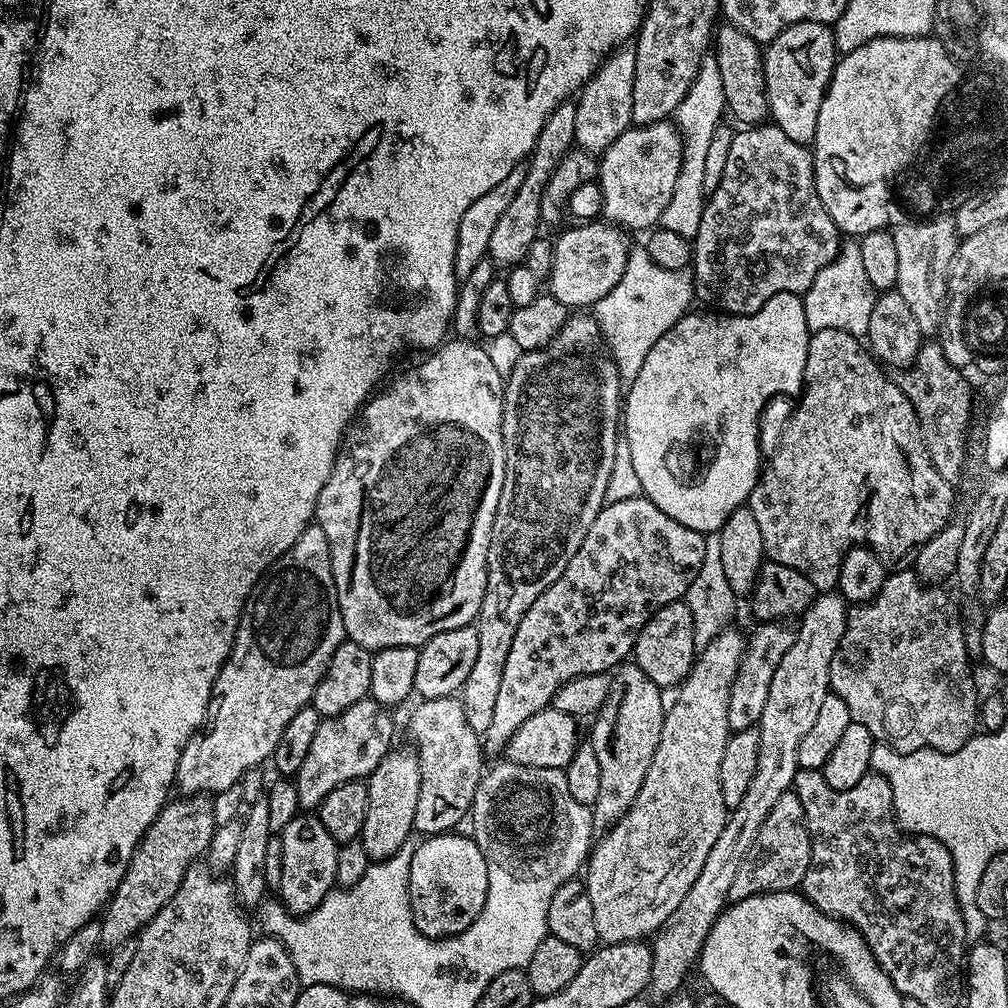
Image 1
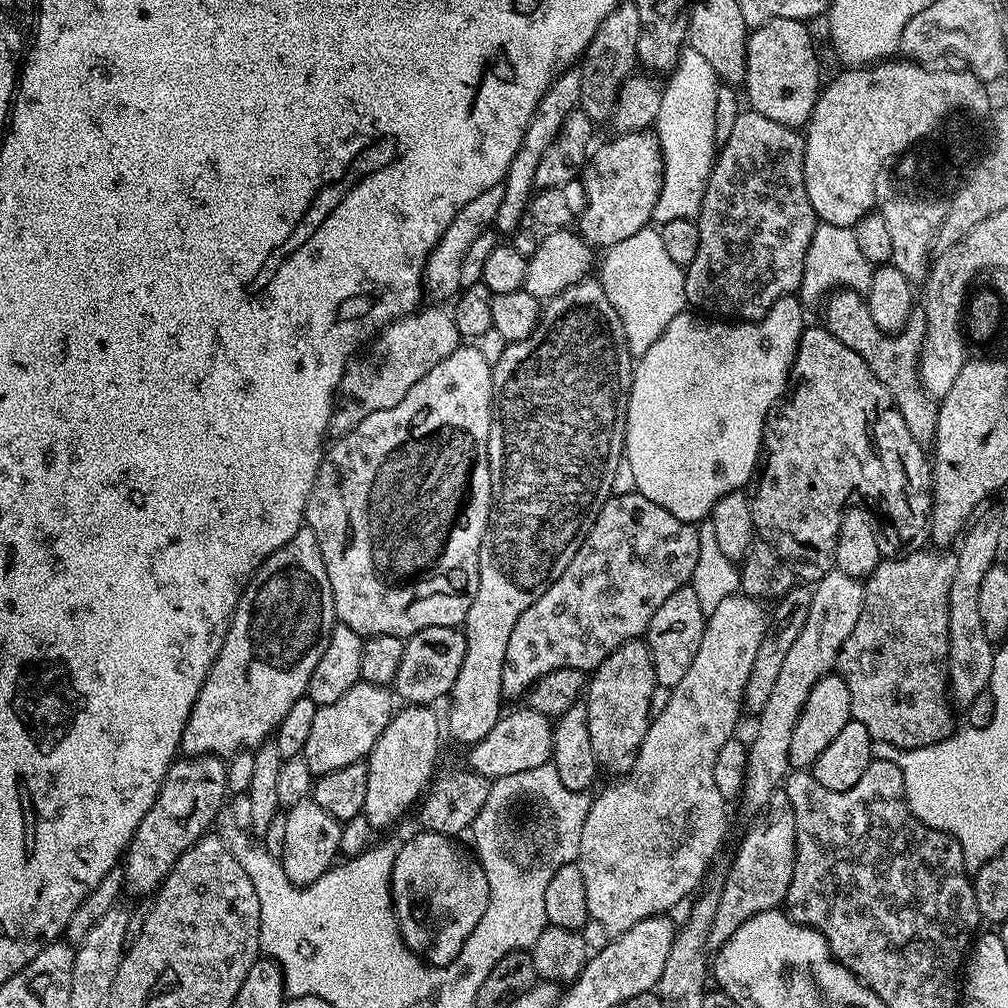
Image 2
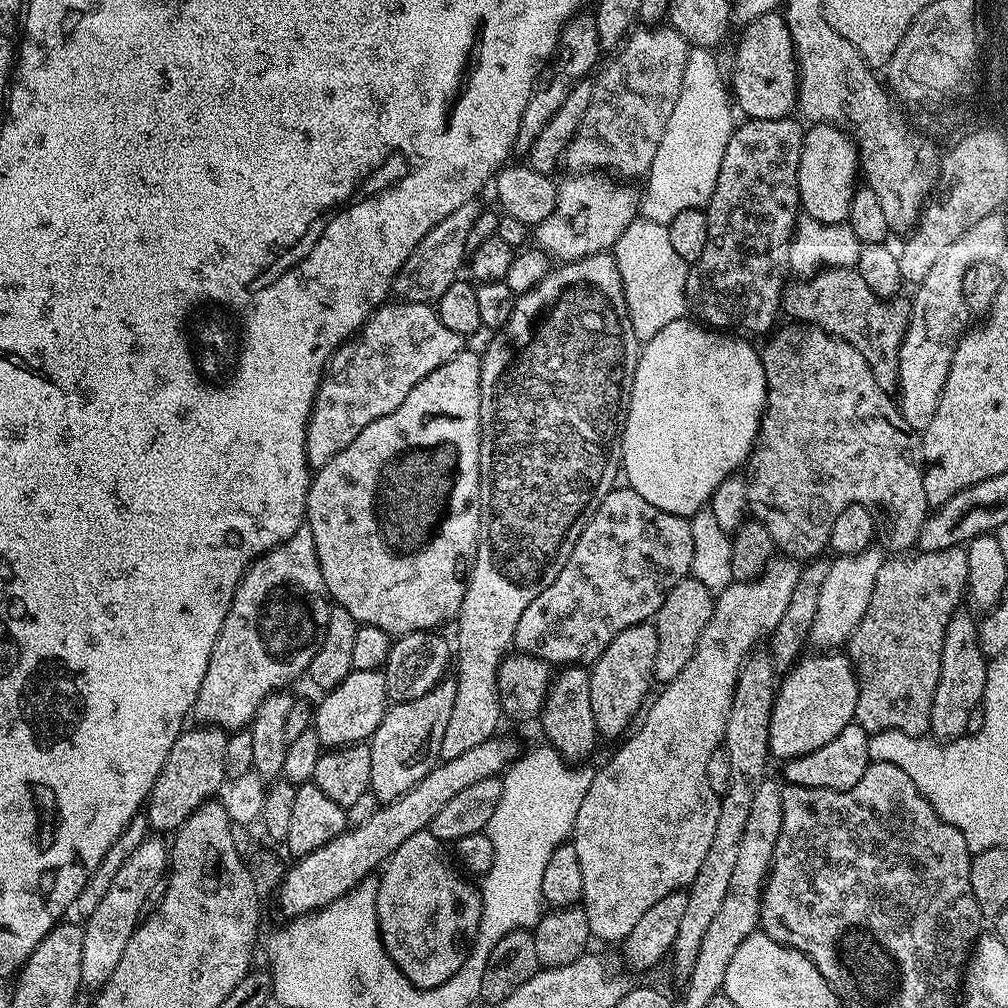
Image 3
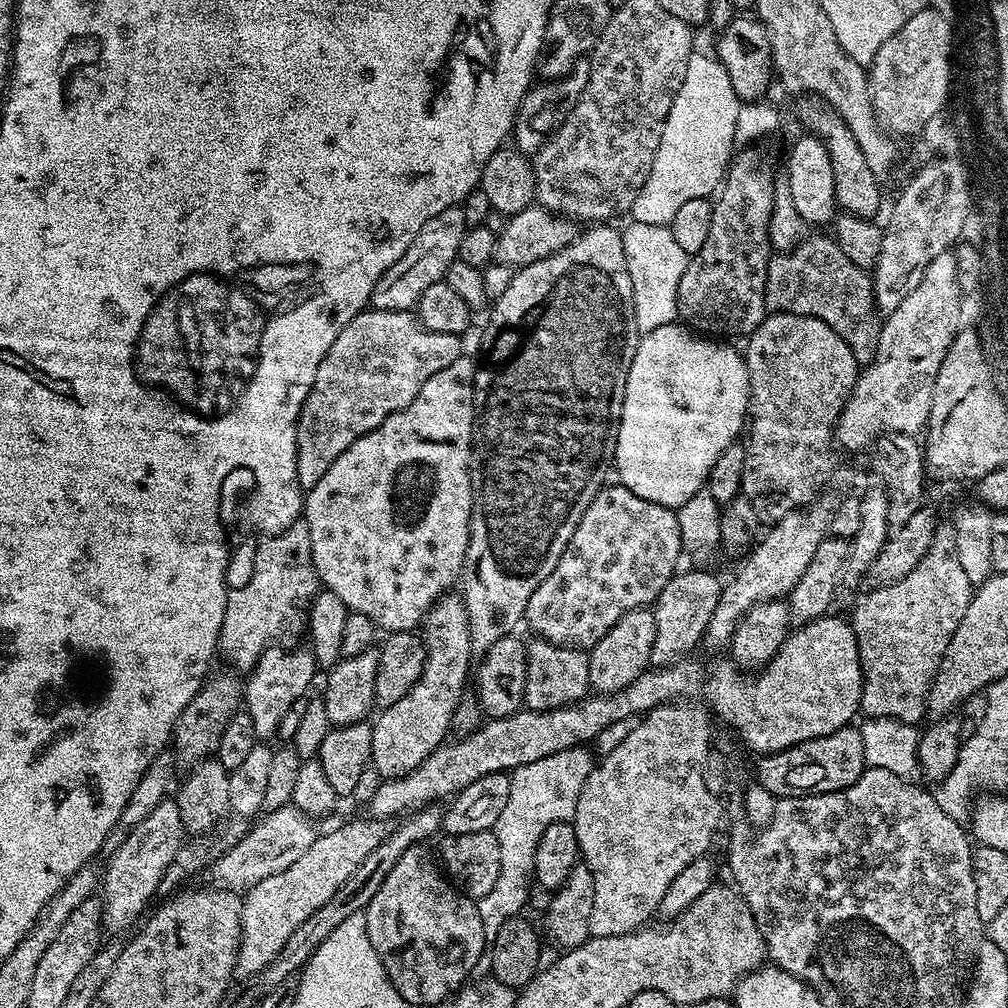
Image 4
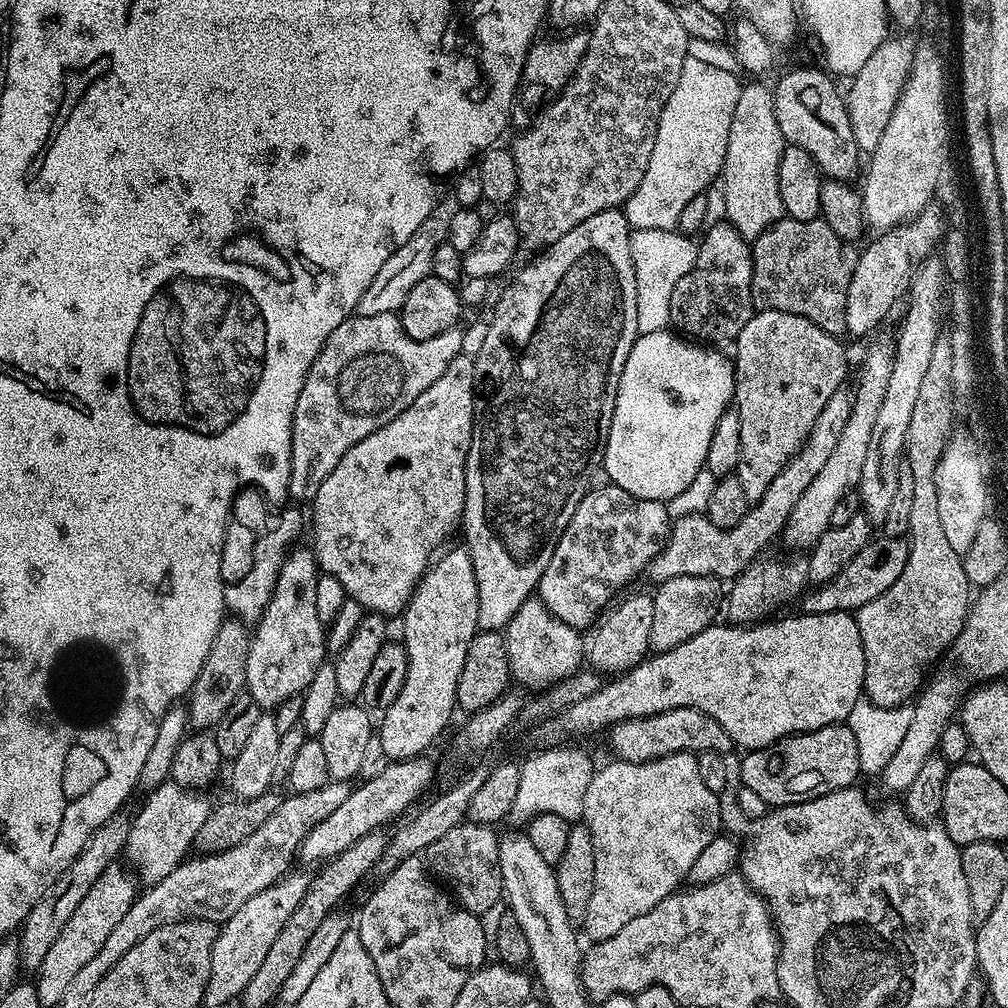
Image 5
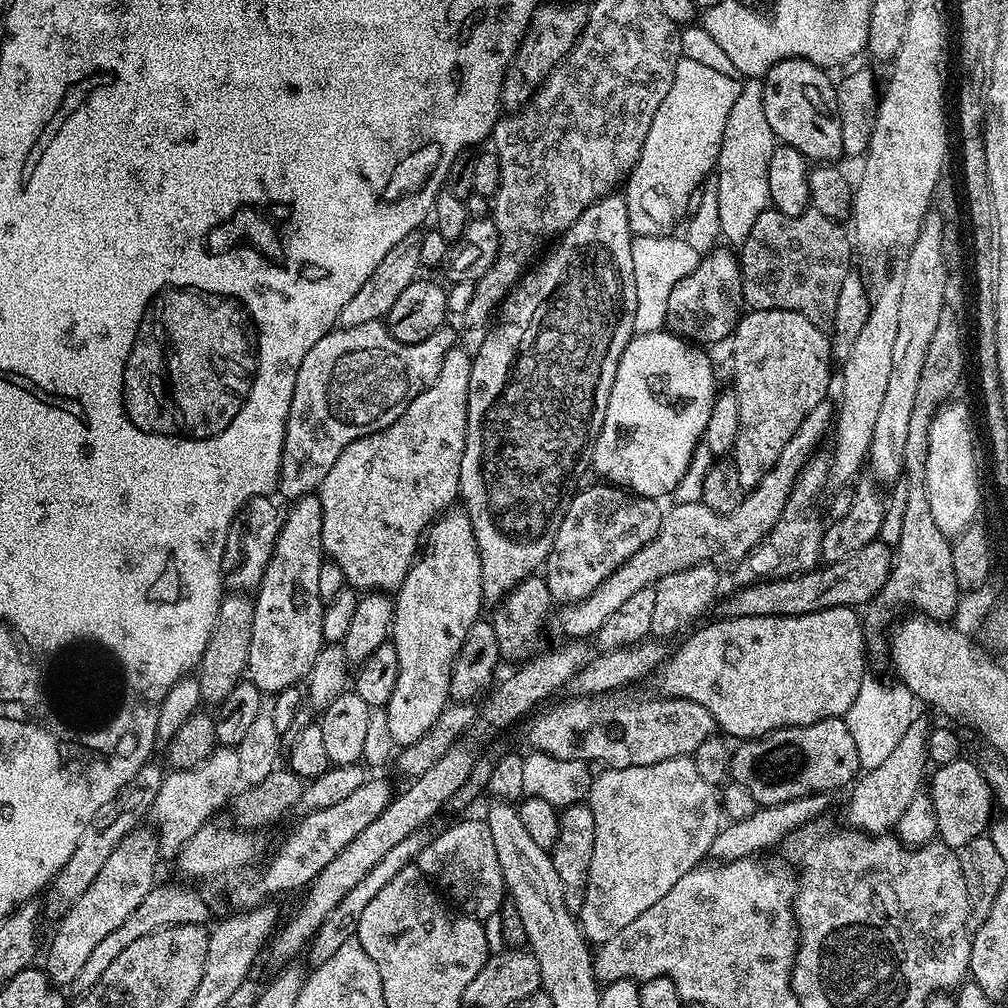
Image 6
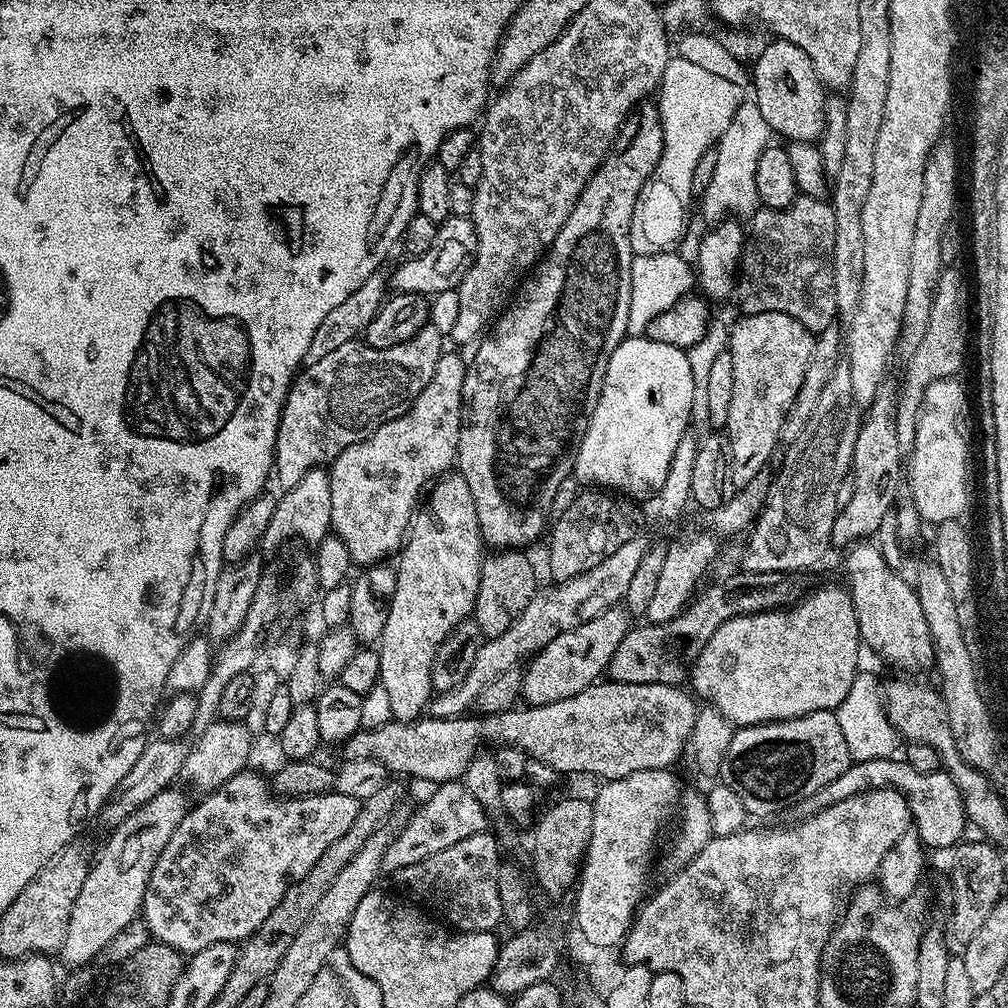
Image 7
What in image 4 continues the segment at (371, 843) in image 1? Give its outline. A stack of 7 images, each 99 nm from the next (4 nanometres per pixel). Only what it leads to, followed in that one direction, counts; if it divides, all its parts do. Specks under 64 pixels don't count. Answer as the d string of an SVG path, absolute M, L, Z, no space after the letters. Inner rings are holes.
M445 594L436 601L434 607L424 617L422 625L422 639L426 654L426 662L418 682L408 693L394 702L394 706L383 709L380 717L372 724L372 763L381 777L391 778L405 776L410 770L414 770L428 757L435 748L440 747L449 739L452 719L461 700L465 699L464 687L468 684L468 671L473 671L474 653L470 642L470 630L468 629L468 615L463 599L456 594Z

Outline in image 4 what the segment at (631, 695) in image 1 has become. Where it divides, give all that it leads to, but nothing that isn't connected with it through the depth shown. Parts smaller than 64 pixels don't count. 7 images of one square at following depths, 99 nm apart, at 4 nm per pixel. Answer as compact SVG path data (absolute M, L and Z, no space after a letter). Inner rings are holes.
M635 608L614 626L610 626L610 631L603 636L602 642L598 642L588 652L590 662L590 682L589 689L593 693L609 696L634 682L643 672L650 668L650 650L654 650L654 614L652 608Z

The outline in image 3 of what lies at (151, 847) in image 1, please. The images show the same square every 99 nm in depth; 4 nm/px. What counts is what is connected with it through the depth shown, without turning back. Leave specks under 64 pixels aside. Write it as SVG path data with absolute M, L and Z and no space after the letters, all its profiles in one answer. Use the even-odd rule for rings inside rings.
M215 726L195 727L181 731L174 746L170 746L170 754L166 754L166 762L162 765L146 801L149 829L156 831L157 828L160 832L168 832L167 834L175 833L199 804L213 799L226 783L224 767L229 733Z

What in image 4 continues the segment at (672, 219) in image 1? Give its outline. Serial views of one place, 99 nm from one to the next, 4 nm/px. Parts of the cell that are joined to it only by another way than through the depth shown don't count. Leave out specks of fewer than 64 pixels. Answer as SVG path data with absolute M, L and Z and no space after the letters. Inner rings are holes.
M700 50L693 51L690 62L686 62L682 90L678 90L670 106L646 186L634 198L630 216L635 223L668 226L686 202L711 197L719 189L737 147L734 122L741 103L734 94L734 86L730 86L726 66L715 55L703 56Z

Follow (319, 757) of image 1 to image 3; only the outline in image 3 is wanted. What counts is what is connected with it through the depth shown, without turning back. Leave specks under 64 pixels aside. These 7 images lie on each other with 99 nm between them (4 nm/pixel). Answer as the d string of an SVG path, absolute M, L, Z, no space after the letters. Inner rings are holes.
M379 668L353 670L338 682L338 686L327 689L314 708L314 730L325 749L345 748L347 744L362 744L371 741L382 718L387 714L390 701L386 690L386 678Z

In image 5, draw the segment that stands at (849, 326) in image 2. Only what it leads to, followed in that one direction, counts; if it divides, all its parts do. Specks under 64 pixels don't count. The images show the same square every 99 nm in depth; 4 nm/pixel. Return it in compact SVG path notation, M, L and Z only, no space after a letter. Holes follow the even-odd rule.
M783 217L772 225L767 225L756 240L751 243L752 303L761 312L778 310L786 314L798 314L814 326L829 332L831 336L843 337L848 331L846 326L846 294L850 290L850 278L854 274L854 266L858 259L858 252L849 241L838 238L834 230L830 230L828 223L822 218L805 218L793 220Z

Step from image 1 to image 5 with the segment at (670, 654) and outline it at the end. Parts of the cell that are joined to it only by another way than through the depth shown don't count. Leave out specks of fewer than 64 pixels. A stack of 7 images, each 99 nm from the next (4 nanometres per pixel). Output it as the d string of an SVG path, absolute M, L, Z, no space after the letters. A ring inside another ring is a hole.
M683 576L670 578L666 582L655 585L651 593L654 602L654 618L650 629L649 649L653 653L674 650L674 646L682 646L694 634L709 628L717 619L716 603L721 603L721 581L714 576Z

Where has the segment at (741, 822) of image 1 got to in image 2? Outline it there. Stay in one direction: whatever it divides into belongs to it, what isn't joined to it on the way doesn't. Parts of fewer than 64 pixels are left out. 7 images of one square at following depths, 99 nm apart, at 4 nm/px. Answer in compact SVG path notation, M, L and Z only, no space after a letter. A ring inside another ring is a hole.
M833 570L827 572L821 580L815 581L812 588L810 614L806 614L806 626L802 626L802 634L798 634L794 646L790 646L785 660L782 661L782 667L774 682L774 690L770 694L770 699L766 701L766 706L758 714L757 720L760 721L756 724L756 737L753 738L752 744L750 740L747 745L748 770L744 775L744 788L738 797L738 804L744 807L748 818L759 816L770 798L783 785L790 771L790 734L806 706L806 698L810 698L810 690L814 690L816 683L836 668L838 654L842 650L846 638L850 638L850 630L854 630L854 625L858 622L858 614L862 614L863 605L864 584L850 578L850 574L842 574Z

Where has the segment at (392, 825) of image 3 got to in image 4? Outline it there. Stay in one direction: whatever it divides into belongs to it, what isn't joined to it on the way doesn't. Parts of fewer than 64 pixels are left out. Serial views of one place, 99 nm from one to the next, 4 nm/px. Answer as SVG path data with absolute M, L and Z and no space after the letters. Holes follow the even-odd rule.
M367 818L368 820L352 820L333 832L317 835L314 846L306 850L282 874L274 874L271 878L262 878L253 888L248 889L243 897L242 906L242 934L236 955L235 975L247 978L258 974L269 962L274 954L282 950L286 938L319 910L326 906L334 894L338 894L338 886L366 862L366 857L382 846L382 842L389 834L390 824L384 818Z

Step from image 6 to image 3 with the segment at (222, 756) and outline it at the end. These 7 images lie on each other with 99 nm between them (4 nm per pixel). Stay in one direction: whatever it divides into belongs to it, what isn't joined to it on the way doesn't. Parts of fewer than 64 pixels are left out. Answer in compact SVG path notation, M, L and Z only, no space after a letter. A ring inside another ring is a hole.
M149 838L122 862L122 867L118 869L118 875L114 882L106 890L106 895L102 897L102 903L90 914L90 918L83 921L82 927L84 937L82 938L82 978L81 985L85 989L99 990L104 987L105 982L114 974L118 961L121 960L123 952L126 950L126 942L136 933L138 925L141 923L139 910L141 903L145 900L150 886L165 875L170 864L170 848L155 838Z

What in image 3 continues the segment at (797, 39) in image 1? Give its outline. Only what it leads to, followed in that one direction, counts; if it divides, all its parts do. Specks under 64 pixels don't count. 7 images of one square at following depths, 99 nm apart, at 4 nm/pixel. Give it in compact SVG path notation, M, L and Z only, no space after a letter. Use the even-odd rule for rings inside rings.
M779 11L767 12L757 20L743 25L740 44L735 45L736 57L730 81L734 104L750 120L777 120L797 107L796 89L800 77L796 71L796 47L790 38L783 15Z

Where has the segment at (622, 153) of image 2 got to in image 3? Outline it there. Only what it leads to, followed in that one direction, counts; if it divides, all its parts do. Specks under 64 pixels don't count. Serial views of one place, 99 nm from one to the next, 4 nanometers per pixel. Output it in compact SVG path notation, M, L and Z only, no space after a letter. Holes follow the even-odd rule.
M591 171L569 177L565 184L559 185L556 205L550 216L534 228L535 243L549 257L556 259L557 256L557 261L560 262L581 260L615 249L626 226L630 226L630 222L638 216L638 192L628 185L631 183L607 184L606 181L599 180L604 178Z

